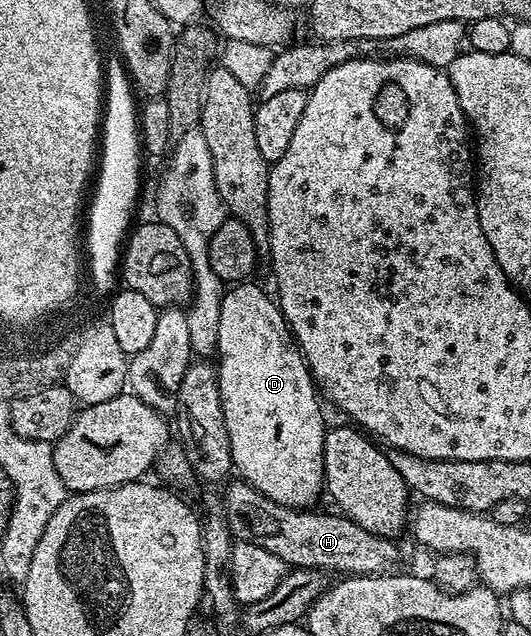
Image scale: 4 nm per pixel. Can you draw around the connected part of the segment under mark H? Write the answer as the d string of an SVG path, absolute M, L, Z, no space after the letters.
M241 479L232 481L225 486L224 504L230 533L237 540L251 541L256 543L256 547L264 547L264 551L272 551L272 555L280 555L280 559L284 559L286 566L295 569L331 569L338 573L334 575L351 577L381 577L399 572L402 553L398 550L397 540L372 535L372 531L364 531L364 527L336 513L289 509L257 493Z

